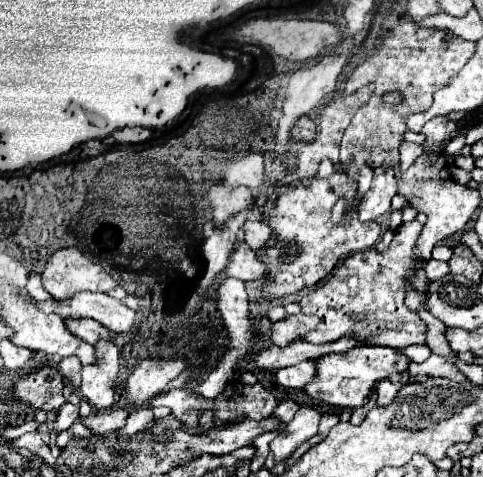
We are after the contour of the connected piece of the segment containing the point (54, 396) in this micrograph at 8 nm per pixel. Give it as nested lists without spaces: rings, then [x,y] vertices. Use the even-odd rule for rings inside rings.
[[[42,367],[32,371],[28,377],[20,379],[14,387],[10,399],[20,399],[36,409],[58,409],[66,399],[62,397],[62,377],[52,367]]]

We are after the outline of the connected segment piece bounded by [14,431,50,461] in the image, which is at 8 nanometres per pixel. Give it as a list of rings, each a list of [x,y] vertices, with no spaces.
[[[38,431],[26,433],[14,441],[16,447],[26,447],[34,456],[40,457],[44,461],[49,460],[50,448],[42,439],[42,434]]]

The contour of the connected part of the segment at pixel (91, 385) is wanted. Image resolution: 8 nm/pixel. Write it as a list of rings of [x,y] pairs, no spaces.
[[[100,339],[96,343],[98,361],[94,365],[86,365],[82,369],[82,397],[92,405],[96,411],[106,411],[114,405],[114,385],[118,375],[118,359],[120,351],[112,341]]]

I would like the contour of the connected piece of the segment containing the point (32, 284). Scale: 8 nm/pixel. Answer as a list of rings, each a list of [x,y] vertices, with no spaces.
[[[36,273],[31,276],[26,285],[26,289],[28,289],[30,295],[37,301],[45,301],[52,298],[52,296],[42,287],[41,274]]]

